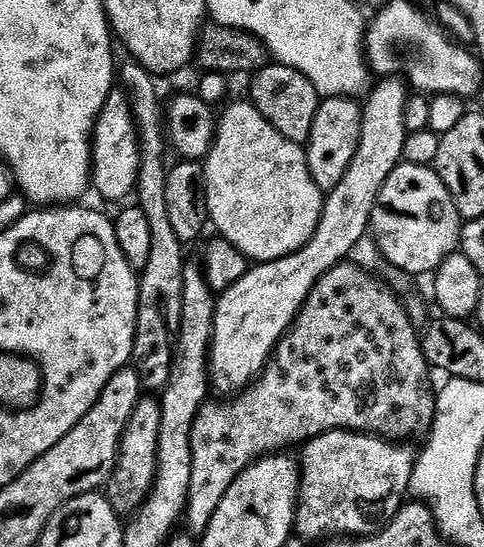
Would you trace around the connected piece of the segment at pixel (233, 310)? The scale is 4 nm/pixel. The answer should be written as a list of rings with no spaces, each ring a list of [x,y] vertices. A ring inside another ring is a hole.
[[[382,77],[369,88],[365,96],[366,103],[361,104],[362,124],[360,125],[360,145],[356,145],[356,157],[352,157],[352,165],[348,165],[348,173],[340,177],[340,185],[325,196],[322,204],[322,216],[316,225],[316,233],[296,253],[278,259],[274,263],[260,263],[251,266],[232,289],[221,292],[214,304],[214,338],[210,343],[209,382],[229,393],[241,392],[261,374],[266,362],[278,348],[279,341],[286,336],[294,318],[300,313],[304,301],[308,301],[308,293],[337,263],[345,263],[358,247],[362,238],[367,238],[374,218],[374,206],[380,197],[380,189],[384,189],[384,181],[399,163],[403,162],[405,139],[408,134],[404,125],[404,109],[408,98],[408,87],[401,78]]]

